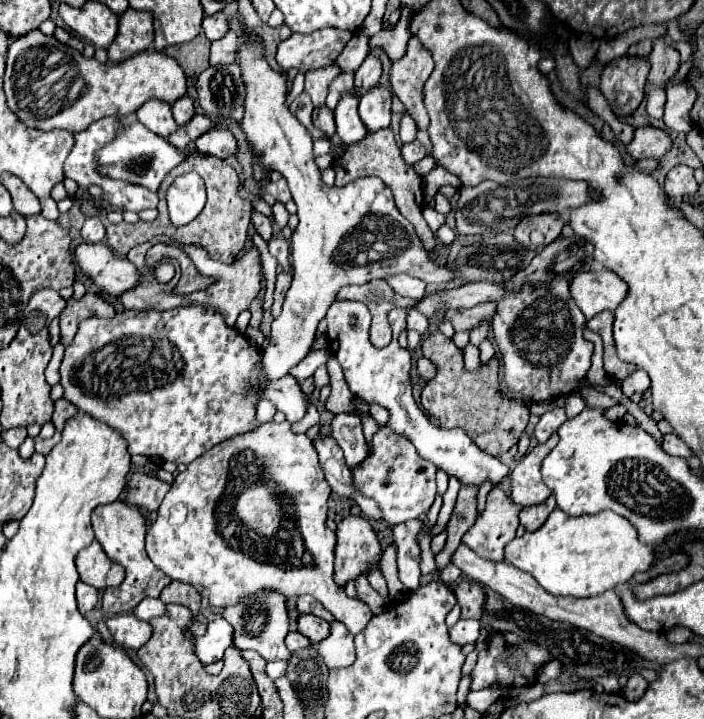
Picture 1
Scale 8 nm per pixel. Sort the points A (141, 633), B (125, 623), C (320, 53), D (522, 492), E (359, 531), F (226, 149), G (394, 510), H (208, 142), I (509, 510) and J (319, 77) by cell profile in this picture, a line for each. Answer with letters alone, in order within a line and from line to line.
A B
C
D
E
F H
G
I
J

